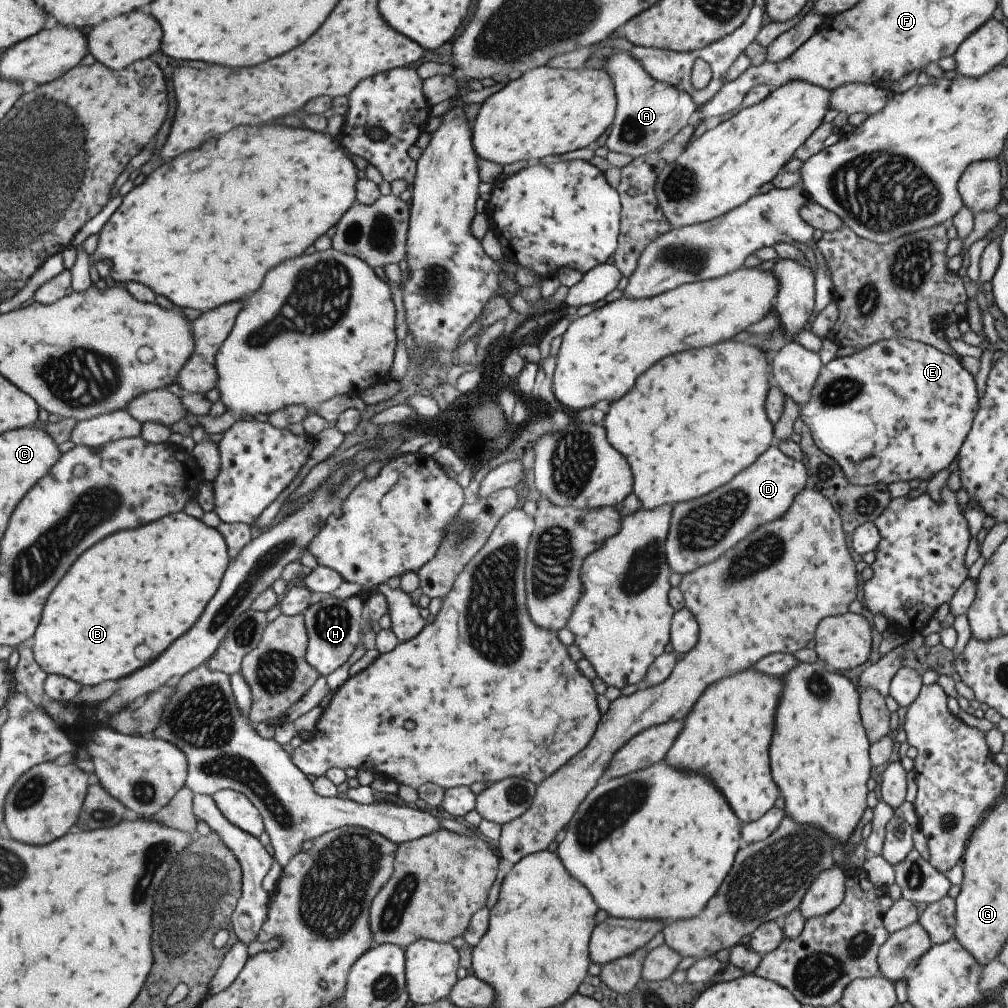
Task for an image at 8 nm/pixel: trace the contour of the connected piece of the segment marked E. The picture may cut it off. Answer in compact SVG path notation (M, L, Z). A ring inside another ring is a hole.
M901 336L900 338L883 339L873 344L853 352L848 356L841 358L834 358L827 362L825 366L821 365L815 384L811 388L811 396L805 404L798 406L799 420L809 428L809 433L815 446L825 454L830 456L837 466L841 468L843 476L851 482L851 484L857 486L867 486L872 484L891 484L891 482L909 482L911 480L930 480L933 476L942 470L947 468L949 464L958 455L959 449L967 432L971 430L971 423L973 422L973 416L977 412L978 397L975 391L975 382L973 381L973 375L967 372L960 363L960 360L956 356L949 356L936 348L929 346L927 343L914 341ZM865 460L879 460L873 468L871 466L863 466Z

